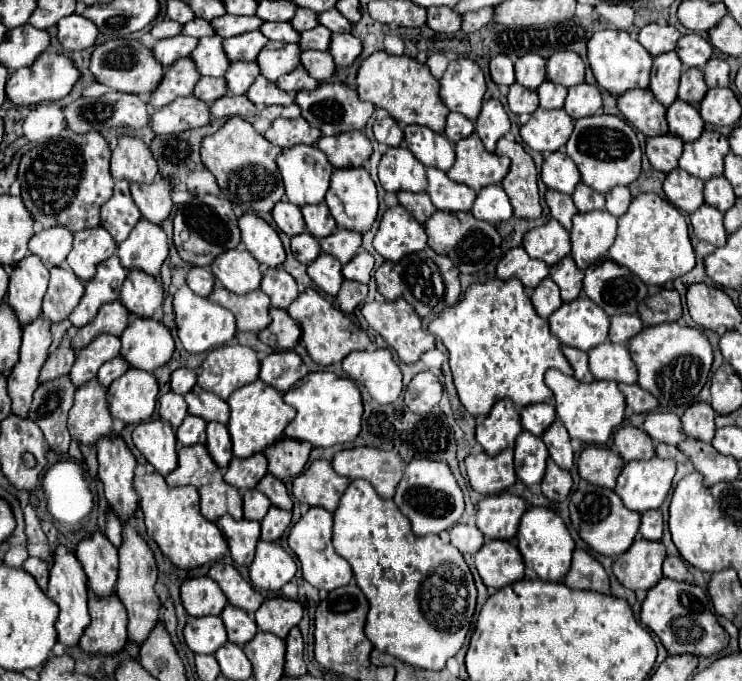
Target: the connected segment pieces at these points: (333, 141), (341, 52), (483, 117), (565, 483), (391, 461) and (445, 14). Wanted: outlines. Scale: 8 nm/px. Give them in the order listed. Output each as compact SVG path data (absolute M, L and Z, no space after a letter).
M347 132L337 136L321 136L317 146L327 154L333 168L361 168L371 154L367 154L367 142L363 132Z
M333 34L329 52L335 58L337 66L351 66L361 54L361 40L353 34Z
M485 100L481 114L475 122L475 132L483 140L487 152L495 152L495 144L511 128L511 120L499 100Z
M549 458L547 472L541 482L541 492L553 502L563 502L571 494L571 486L573 486L573 480L571 480L569 472L555 466L555 462L551 462L551 458Z
M371 446L341 450L333 458L333 470L347 478L363 478L373 484L379 496L393 498L395 486L403 474L403 462L395 452Z
M433 6L427 10L427 26L435 32L453 34L461 30L461 24L461 14L455 14L455 10L449 6Z

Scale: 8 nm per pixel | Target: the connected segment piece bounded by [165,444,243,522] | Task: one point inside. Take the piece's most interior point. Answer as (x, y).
(195, 466)

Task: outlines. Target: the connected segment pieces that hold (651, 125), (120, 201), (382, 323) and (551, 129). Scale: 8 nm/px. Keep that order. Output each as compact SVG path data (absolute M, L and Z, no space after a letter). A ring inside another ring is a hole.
M627 90L627 94L617 98L617 106L621 114L645 136L661 136L667 132L665 122L665 106L655 100L651 90Z
M115 182L113 196L101 206L101 224L117 244L121 244L129 236L129 232L141 218L139 208L135 206L135 202L131 202L129 186L129 182Z
M395 300L395 302L369 302L363 304L361 314L365 316L367 324L379 332L383 336L383 340L397 352L397 356L401 358L401 362L417 362L421 358L423 352L435 348L435 336L429 334L427 330L423 330L421 326L421 318L415 314L415 310L411 308L411 304L407 304L405 300ZM405 338L405 344L403 344Z
M537 108L521 128L523 142L537 152L555 152L567 144L573 130L573 118L565 110Z

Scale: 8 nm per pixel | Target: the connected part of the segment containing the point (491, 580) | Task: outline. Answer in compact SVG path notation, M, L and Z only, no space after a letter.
M487 540L475 554L475 568L491 588L503 588L523 578L523 558L519 548L509 540Z

